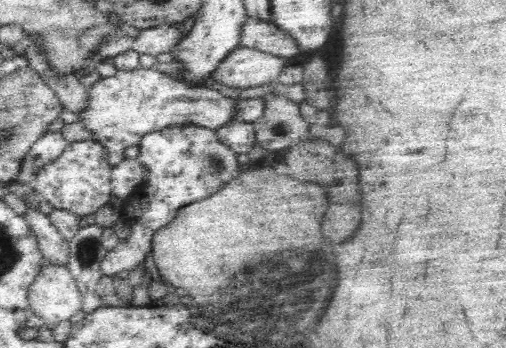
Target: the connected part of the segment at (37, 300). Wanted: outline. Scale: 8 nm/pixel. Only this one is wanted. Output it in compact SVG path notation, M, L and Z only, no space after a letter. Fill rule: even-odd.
M44 262L29 287L30 308L46 323L70 320L82 308L82 294L68 264Z

